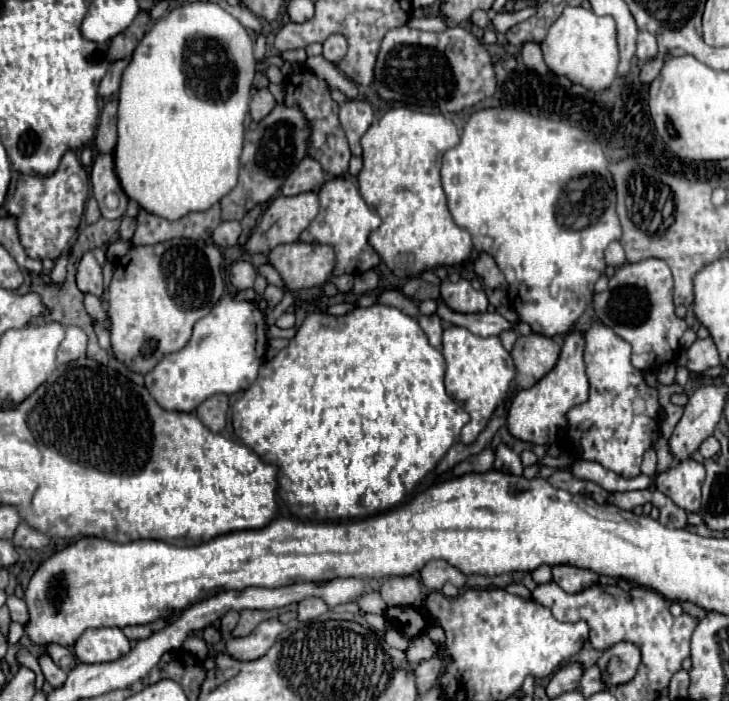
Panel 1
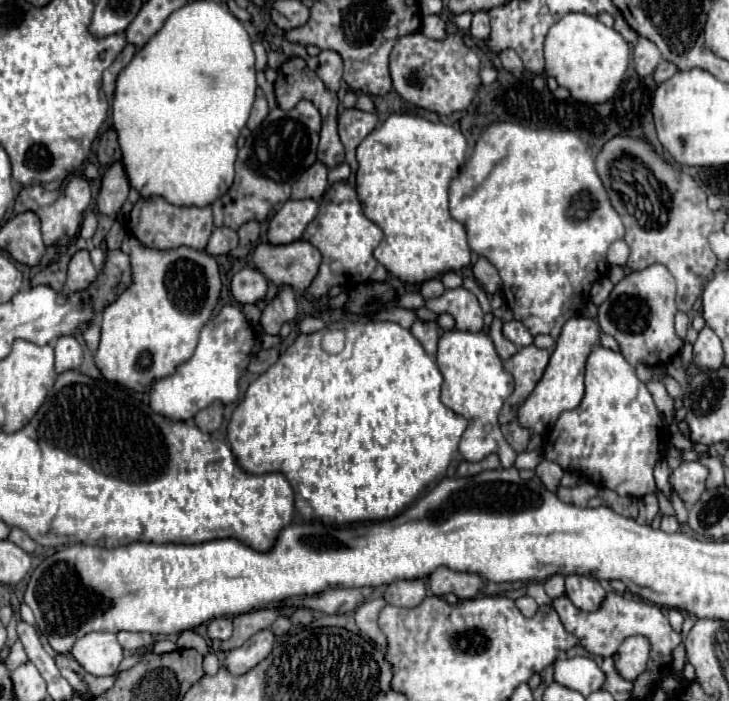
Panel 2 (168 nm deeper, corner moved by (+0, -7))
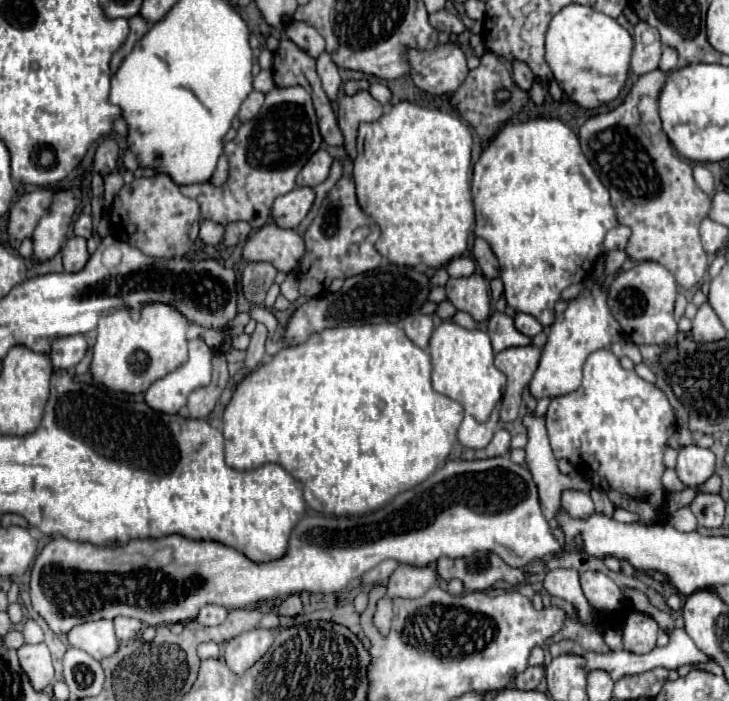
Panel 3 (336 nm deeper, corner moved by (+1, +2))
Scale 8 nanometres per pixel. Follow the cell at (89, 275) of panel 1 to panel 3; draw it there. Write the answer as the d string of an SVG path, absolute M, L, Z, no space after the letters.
M72 236L66 240L66 246L62 250L62 262L66 272L80 272L84 264L88 262L88 250L86 250L86 240Z

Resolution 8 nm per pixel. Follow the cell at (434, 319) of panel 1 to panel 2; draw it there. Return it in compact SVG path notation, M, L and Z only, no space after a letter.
M415 321L411 333L417 337L417 341L423 345L423 349L429 355L435 355L437 341L439 341L439 327L435 321Z

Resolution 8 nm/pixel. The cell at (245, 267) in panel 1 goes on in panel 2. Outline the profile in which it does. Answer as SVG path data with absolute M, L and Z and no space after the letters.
M243 267L239 273L233 275L231 293L233 293L235 301L239 301L241 305L257 303L267 293L267 279L261 271L251 269L251 267Z

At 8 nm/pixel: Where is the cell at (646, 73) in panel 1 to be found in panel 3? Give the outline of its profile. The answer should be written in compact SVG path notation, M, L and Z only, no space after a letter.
M666 46L664 48L664 52L662 52L662 60L660 60L660 70L674 70L678 66L678 52L674 50L674 48L670 48L670 46Z

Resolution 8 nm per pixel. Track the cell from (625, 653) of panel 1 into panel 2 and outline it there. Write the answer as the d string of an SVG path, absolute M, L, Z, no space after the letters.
M645 637L625 639L617 649L617 653L613 655L615 671L627 681L635 681L645 671L647 659L649 659L649 641L645 641Z

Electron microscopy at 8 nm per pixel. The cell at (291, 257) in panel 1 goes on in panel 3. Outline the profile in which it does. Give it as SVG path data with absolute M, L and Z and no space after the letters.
M266 224L248 238L242 250L246 262L270 262L280 272L290 272L304 254L304 240L296 230Z

